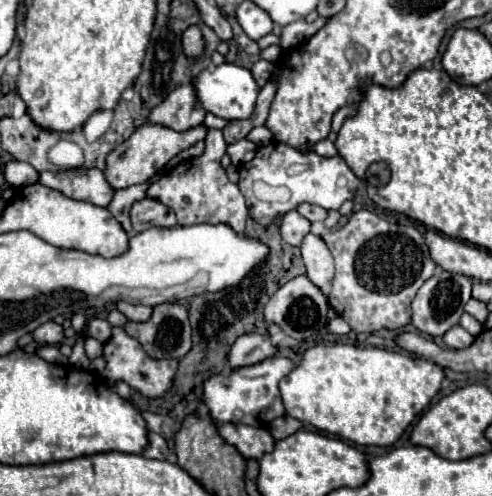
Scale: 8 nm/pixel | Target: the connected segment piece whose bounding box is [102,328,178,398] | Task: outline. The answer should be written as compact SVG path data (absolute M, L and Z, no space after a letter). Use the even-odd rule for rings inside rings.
M112 328L112 336L104 344L104 354L102 356L106 360L106 368L104 368L102 376L108 384L114 384L116 380L122 380L146 398L164 396L168 392L168 388L172 386L172 380L174 380L174 374L176 374L176 368L178 368L178 362L148 358L148 354L144 354L144 348L140 346L140 342L136 342L132 336L128 336L122 328Z

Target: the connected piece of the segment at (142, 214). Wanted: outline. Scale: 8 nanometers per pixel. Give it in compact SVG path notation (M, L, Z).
M152 198L134 202L130 218L132 218L132 226L136 232L144 232L154 226L158 226L158 228L176 226L176 216L172 214L172 210L168 210L162 202L156 202Z

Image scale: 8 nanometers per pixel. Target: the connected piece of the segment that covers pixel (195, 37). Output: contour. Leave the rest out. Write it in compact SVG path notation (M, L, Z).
M196 24L188 26L182 32L182 46L184 46L188 58L198 58L204 52L204 36Z

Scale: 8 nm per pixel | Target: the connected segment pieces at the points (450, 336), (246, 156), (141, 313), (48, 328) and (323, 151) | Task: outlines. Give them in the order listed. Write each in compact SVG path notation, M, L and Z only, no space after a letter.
M456 324L442 336L442 342L448 348L468 348L474 342L474 336L468 334L460 324Z
M240 140L236 144L230 146L230 158L232 158L232 164L240 166L240 162L250 162L256 154L256 144L250 142L250 140Z
M120 300L120 302L116 304L116 308L118 308L128 320L134 320L134 322L146 322L146 320L150 320L150 316L152 316L152 306L130 304L130 302Z
M46 322L42 326L38 326L34 332L32 332L34 340L44 346L44 344L60 344L62 338L64 338L64 330L60 324L56 322Z
M320 140L320 142L314 146L314 152L316 152L316 154L320 154L320 156L326 156L326 158L330 158L330 156L336 156L336 154L338 154L336 146L334 146L330 140Z

